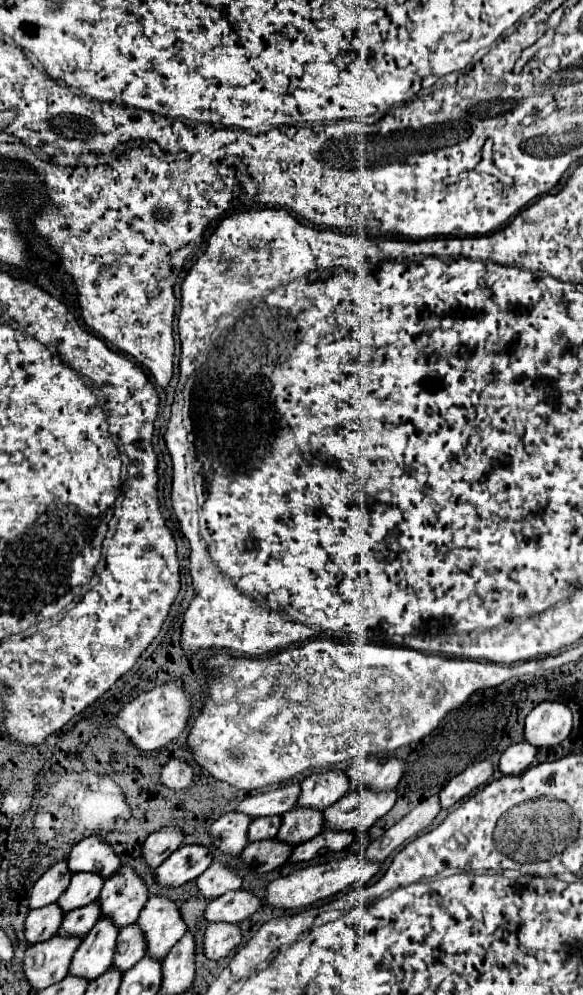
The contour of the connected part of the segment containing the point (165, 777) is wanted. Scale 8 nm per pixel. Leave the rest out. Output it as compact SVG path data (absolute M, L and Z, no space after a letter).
M171 758L171 760L163 766L161 782L163 782L167 788L183 790L183 788L187 788L187 786L191 784L193 774L195 774L195 768L191 766L191 762L181 760L181 758Z

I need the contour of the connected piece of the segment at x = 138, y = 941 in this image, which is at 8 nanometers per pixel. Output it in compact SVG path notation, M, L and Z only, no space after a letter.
M131 924L129 928L121 928L119 938L117 938L117 954L113 958L113 966L119 972L127 972L143 956L145 956L145 936L141 936L141 930L137 928L137 924Z

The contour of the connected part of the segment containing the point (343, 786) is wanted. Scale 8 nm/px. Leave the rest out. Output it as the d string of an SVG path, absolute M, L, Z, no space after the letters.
M319 770L301 782L301 796L297 804L325 810L347 792L349 780L345 780L343 770Z

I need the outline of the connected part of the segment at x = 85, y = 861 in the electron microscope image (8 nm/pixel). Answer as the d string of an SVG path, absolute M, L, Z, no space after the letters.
M87 836L79 844L75 844L69 854L71 872L99 872L107 878L117 872L119 864L119 854L101 836Z

